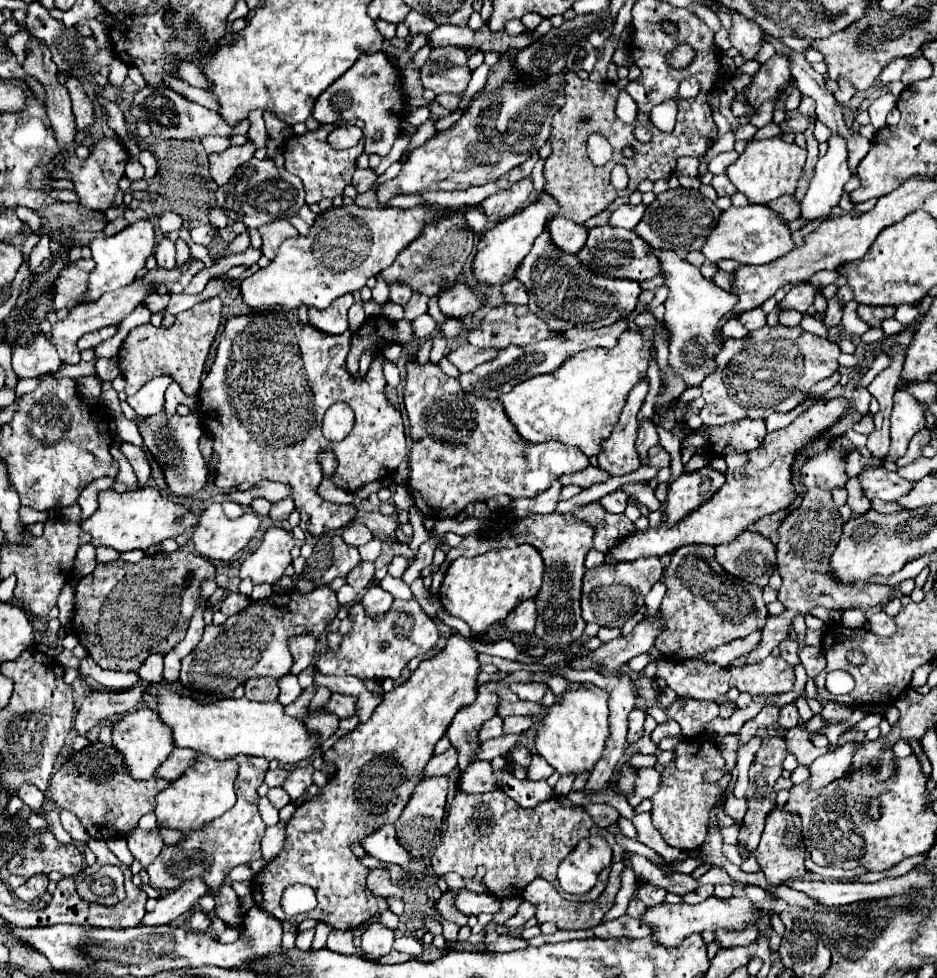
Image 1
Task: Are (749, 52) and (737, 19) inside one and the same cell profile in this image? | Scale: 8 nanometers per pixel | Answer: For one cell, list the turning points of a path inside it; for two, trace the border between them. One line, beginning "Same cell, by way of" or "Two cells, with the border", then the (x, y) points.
Same cell, by way of (743, 45)

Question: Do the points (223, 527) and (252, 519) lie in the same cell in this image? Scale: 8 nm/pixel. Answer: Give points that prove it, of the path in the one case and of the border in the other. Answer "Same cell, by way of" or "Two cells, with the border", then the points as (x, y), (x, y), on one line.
Same cell, by way of (237, 525)

